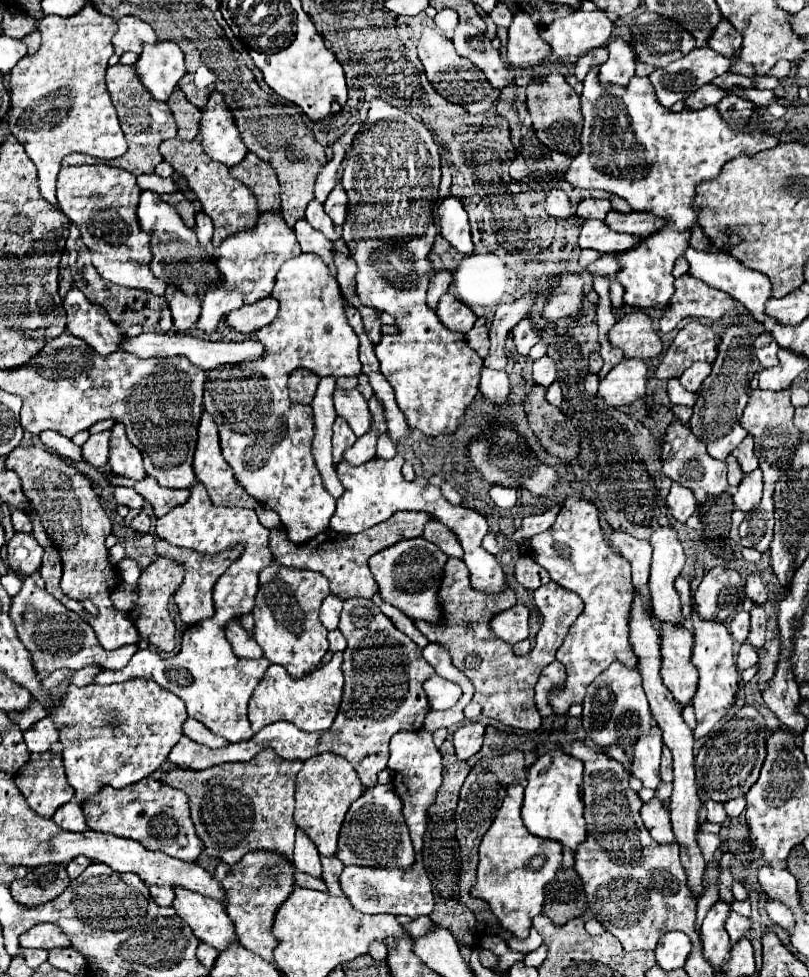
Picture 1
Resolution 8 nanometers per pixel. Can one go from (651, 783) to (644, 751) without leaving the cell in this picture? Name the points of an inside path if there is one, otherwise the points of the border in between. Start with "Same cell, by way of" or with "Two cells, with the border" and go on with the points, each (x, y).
Same cell, by way of (647, 767)

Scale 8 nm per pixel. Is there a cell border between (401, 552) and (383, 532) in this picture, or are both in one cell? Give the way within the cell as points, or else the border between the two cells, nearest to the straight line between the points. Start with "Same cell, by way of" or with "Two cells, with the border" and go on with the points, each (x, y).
Two cells, with the border (378, 594), (378, 583), (376, 583), (376, 578), (369, 566), (370, 557), (373, 557), (378, 551), (394, 546), (400, 541), (422, 536)

